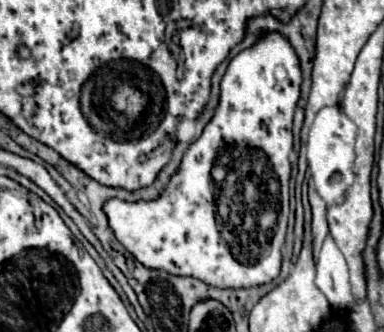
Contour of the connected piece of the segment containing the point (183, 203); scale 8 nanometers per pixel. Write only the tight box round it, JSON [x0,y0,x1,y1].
[103,32,301,288]

